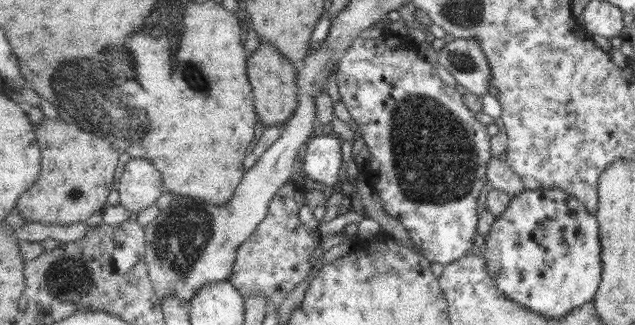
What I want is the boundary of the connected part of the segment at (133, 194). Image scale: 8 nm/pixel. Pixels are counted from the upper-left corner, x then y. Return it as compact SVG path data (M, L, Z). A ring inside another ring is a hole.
M131 157L124 166L117 190L120 204L138 214L162 196L163 174L150 159Z

